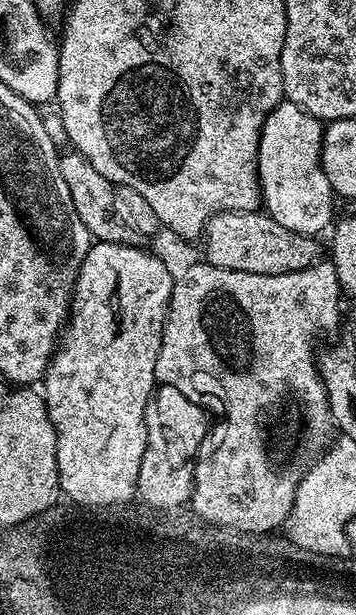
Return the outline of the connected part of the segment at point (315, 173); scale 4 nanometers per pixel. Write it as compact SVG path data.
M283 101L274 107L260 133L260 192L266 213L282 228L320 236L333 225L334 195L320 163L325 123L298 104Z

